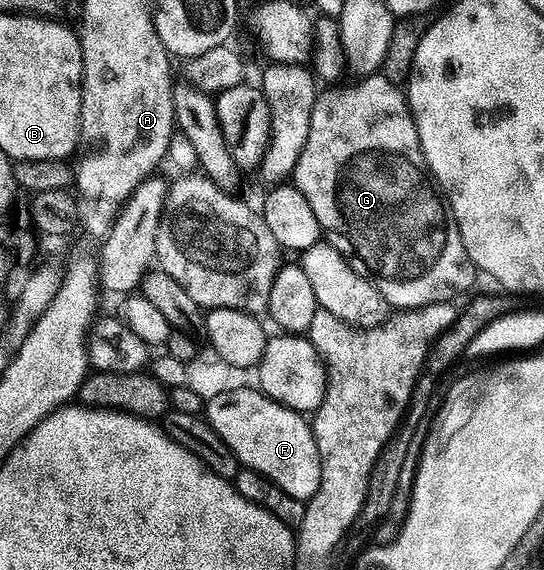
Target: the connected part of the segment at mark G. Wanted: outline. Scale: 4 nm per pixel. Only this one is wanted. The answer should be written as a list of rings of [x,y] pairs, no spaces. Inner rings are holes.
[[[382,72],[373,73],[355,84],[357,85],[353,89],[347,89],[344,93],[320,92],[316,96],[309,119],[309,139],[305,139],[305,147],[301,147],[301,155],[297,159],[297,167],[293,174],[293,184],[301,191],[301,195],[305,195],[309,207],[313,207],[313,215],[317,215],[317,223],[328,243],[347,260],[353,271],[357,271],[365,280],[375,285],[377,291],[381,291],[383,298],[396,310],[420,309],[442,301],[454,302],[458,293],[472,288],[476,268],[474,263],[467,260],[457,219],[451,214],[442,192],[437,188],[435,178],[431,176],[429,163],[421,151],[421,139],[417,135],[411,108],[407,106],[407,94],[400,86],[389,83],[389,79],[385,79]]]

